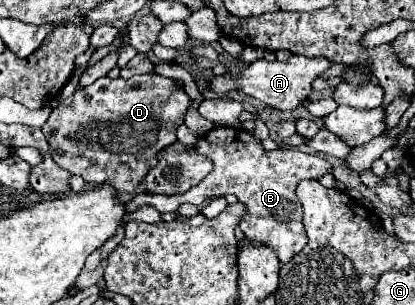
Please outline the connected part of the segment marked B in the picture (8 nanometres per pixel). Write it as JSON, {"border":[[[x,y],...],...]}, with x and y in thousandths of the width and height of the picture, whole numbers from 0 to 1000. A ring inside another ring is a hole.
{"border":[[[516,416],[496,443],[487,443],[472,469],[472,495],[492,515],[501,515],[516,541],[516,554],[482,593],[472,613],[439,639],[395,646],[395,639],[361,639],[337,633],[323,639],[299,679],[308,698],[337,685],[342,672],[366,672],[386,698],[414,698],[439,666],[467,666],[487,672],[501,646],[535,646],[535,639],[569,639],[573,659],[593,672],[593,698],[578,725],[578,751],[602,790],[617,790],[636,810],[651,810],[675,862],[699,856],[723,816],[737,803],[742,777],[733,777],[733,738],[728,738],[728,685],[723,659],[713,646],[713,607],[733,587],[771,587],[786,567],[800,567],[800,534],[771,508],[733,502],[704,482],[675,482],[665,495],[641,495],[631,482],[631,462],[588,423],[564,416]]]}

